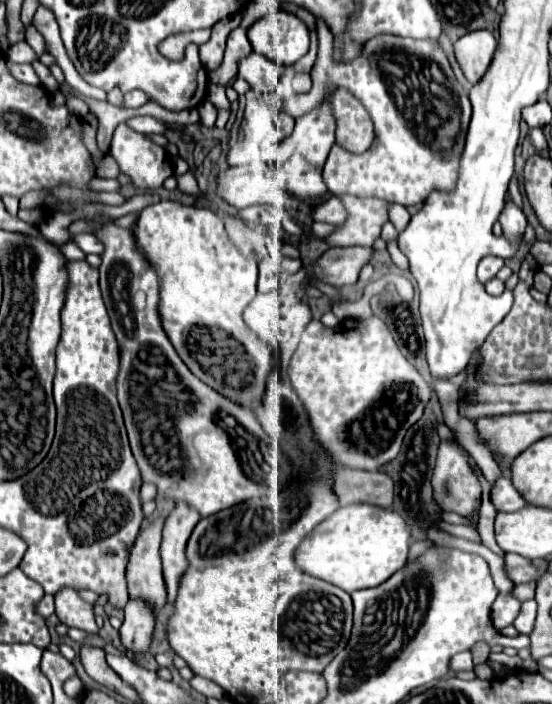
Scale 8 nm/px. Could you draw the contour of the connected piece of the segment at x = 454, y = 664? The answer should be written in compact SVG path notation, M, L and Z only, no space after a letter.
M462 652L462 654L456 654L454 660L450 660L450 670L473 670L474 663L473 658L470 656L470 652Z

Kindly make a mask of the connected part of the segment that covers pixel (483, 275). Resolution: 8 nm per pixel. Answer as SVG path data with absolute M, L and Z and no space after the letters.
M488 256L488 258L482 258L480 264L478 264L478 280L482 284L486 284L488 280L492 280L496 276L496 272L504 266L504 260L502 258L496 258L496 256Z

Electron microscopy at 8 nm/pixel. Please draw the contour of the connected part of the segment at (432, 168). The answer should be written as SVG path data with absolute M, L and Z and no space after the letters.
M380 34L380 36L374 36L366 42L364 46L364 54L360 58L356 58L354 62L348 62L348 64L332 64L328 70L318 70L318 60L312 68L312 90L316 90L316 98L322 98L324 96L324 90L328 86L344 86L348 88L356 98L362 100L362 104L366 106L366 110L370 112L372 120L374 120L374 128L376 128L376 140L374 140L374 148L366 150L364 154L356 156L356 154L350 154L338 146L332 146L330 150L330 156L326 160L326 166L324 166L324 182L328 184L328 190L332 194L352 194L352 196L374 196L374 198L382 198L382 200L388 200L388 202L394 202L394 204L400 204L400 206L412 206L412 204L420 204L424 202L424 198L428 198L428 194L432 190L454 190L456 188L456 170L460 168L460 154L464 152L464 142L466 142L466 132L468 132L468 124L470 124L470 100L468 100L468 92L464 92L464 88L458 84L450 64L448 64L448 58L446 54L442 52L440 44L438 42L430 42L430 40L412 40L412 38L400 38L400 36L394 36L394 34Z

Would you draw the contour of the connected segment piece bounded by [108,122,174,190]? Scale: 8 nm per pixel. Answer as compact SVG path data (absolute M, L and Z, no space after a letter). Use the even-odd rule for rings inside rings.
M124 122L118 124L118 128L114 130L108 154L118 162L120 172L126 174L132 180L132 186L138 190L158 190L162 186L162 182L174 174L172 158L166 154L166 150L162 146L154 144L146 134L134 132ZM164 156L166 156L166 162L164 162ZM164 164L166 164L166 168L164 168Z

